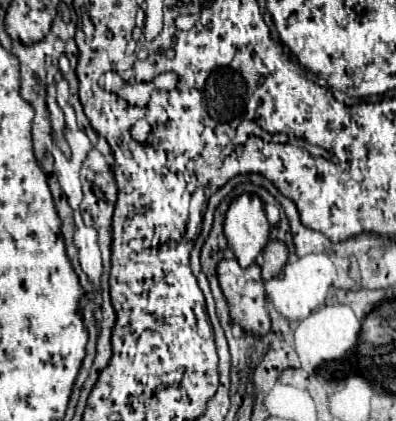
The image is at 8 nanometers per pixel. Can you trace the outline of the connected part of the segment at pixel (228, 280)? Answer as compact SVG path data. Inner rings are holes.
M223 259L217 267L217 277L219 277L219 285L221 291L227 299L229 305L229 317L233 323L241 325L243 331L253 333L255 337L263 337L271 331L271 319L267 313L267 295L263 289L263 279L261 279L261 267L257 263L249 265L249 267L241 267L235 259Z

